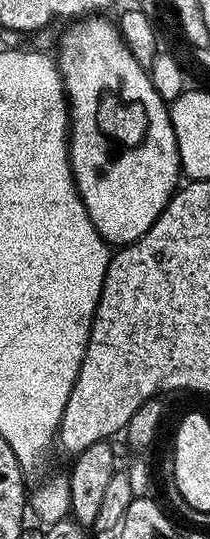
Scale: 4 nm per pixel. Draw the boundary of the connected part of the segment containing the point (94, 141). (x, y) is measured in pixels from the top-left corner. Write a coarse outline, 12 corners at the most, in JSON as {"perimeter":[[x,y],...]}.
{"perimeter":[[103,16],[56,61],[96,232],[137,241],[178,187],[169,106]]}

